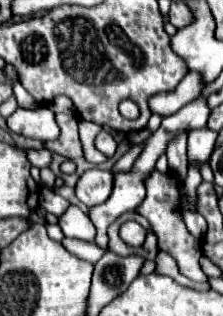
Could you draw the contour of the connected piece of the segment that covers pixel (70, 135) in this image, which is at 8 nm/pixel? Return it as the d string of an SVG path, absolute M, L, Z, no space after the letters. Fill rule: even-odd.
M56 114L56 122L60 126L60 136L52 142L46 142L46 148L70 160L80 158L82 146L78 140L78 118L74 114Z

